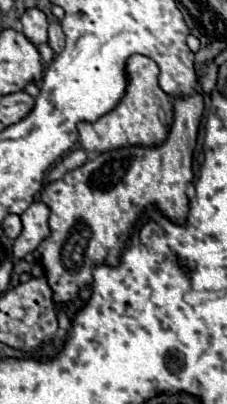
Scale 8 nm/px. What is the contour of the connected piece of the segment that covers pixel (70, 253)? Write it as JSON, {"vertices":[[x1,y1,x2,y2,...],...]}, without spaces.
{"vertices":[[202,95,176,99,174,121,168,139,158,147,124,147,106,151,86,165,68,171,60,181,42,191,42,201,50,207,50,237,38,247,46,281,52,289,54,305,68,309,80,289,92,285,92,269,98,265,116,267,126,249,134,225,144,209,154,203,172,223,186,223,186,187,192,181,192,151,196,147,198,125,202,119]]}

